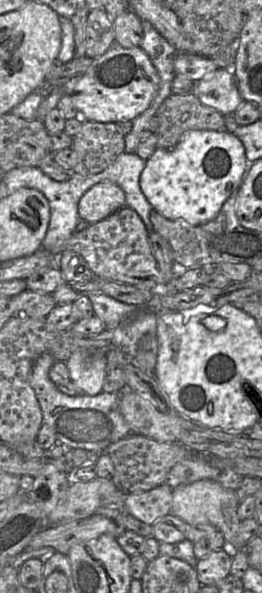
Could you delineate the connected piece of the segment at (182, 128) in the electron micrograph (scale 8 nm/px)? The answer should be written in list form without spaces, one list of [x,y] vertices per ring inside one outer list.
[[[192,93],[171,94],[157,110],[157,148],[173,148],[187,131],[225,131],[224,116],[203,105]]]

